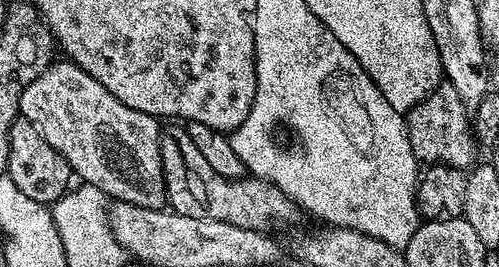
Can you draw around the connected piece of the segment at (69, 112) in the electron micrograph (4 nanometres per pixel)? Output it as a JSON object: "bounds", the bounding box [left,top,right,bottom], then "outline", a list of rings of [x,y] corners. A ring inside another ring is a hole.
{"bounds":[20,60,166,210],"outline":[[[68,60],[54,61],[35,80],[31,80],[22,92],[20,117],[31,124],[39,132],[55,152],[59,152],[67,160],[74,175],[82,183],[99,188],[110,199],[118,202],[130,202],[152,210],[162,209],[166,205],[165,173],[161,163],[161,131],[162,123],[143,112],[135,112],[135,108],[127,108],[99,80],[95,80],[83,68],[79,68]]]}

